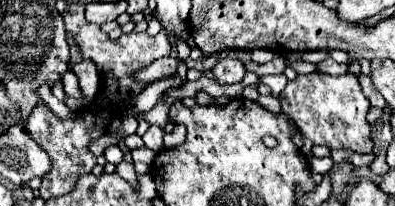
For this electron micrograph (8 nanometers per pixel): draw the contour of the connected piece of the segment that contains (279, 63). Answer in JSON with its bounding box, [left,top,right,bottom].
[243,56,286,78]

